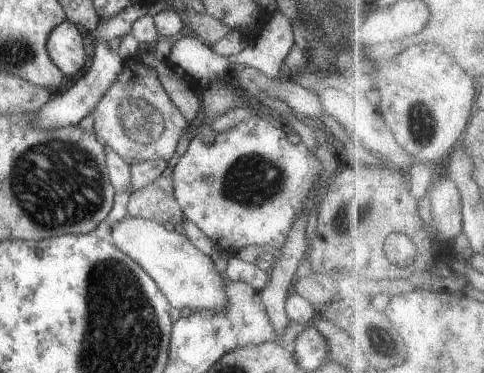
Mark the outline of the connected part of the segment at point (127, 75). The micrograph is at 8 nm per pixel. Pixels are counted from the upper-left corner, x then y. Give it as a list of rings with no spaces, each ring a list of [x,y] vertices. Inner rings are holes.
[[[139,58],[124,62],[116,82],[91,112],[95,118],[92,130],[106,146],[131,164],[155,160],[168,162],[191,124],[170,100],[154,69],[144,65]]]

